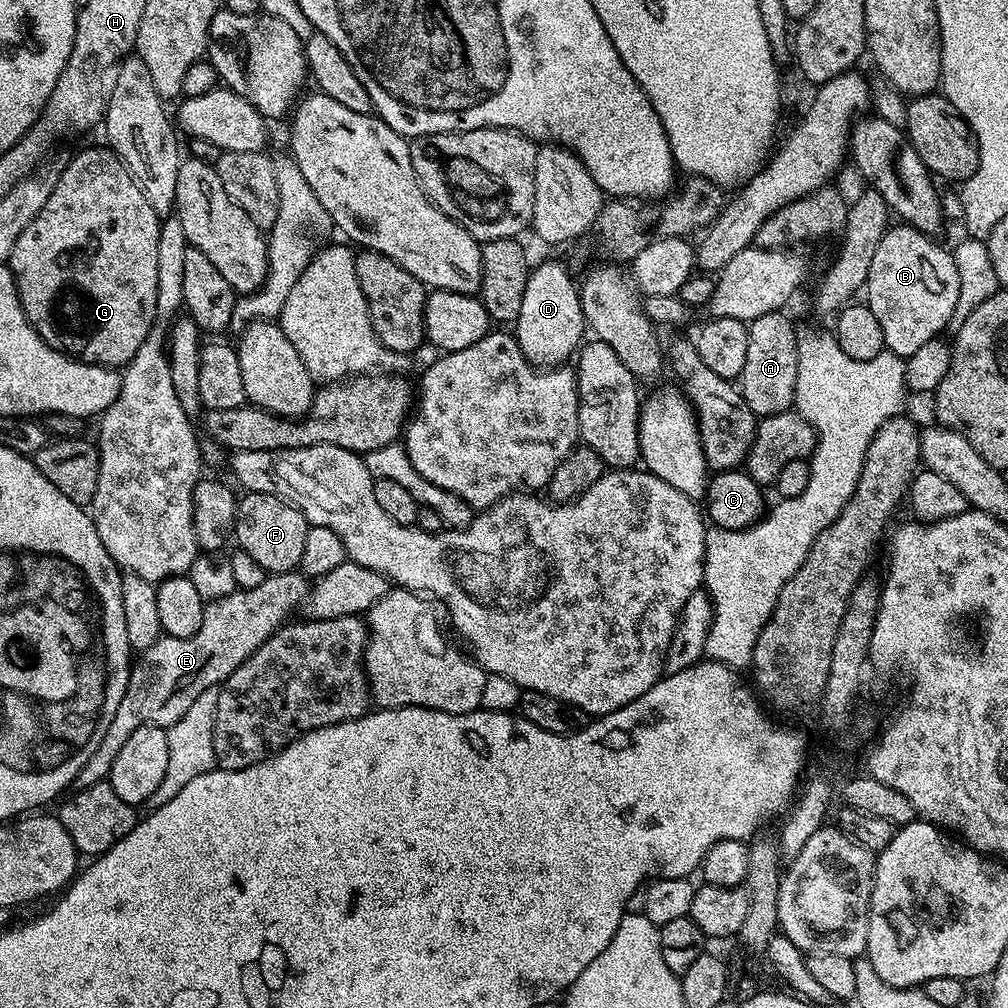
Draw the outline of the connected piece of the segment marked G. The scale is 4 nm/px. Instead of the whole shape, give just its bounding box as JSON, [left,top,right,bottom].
[7,146,161,369]

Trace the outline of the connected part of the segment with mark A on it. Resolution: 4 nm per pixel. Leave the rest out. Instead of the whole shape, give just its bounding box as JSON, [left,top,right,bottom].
[738,311,798,418]

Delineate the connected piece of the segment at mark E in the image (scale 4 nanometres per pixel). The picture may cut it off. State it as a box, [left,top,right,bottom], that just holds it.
[75,570,309,789]

